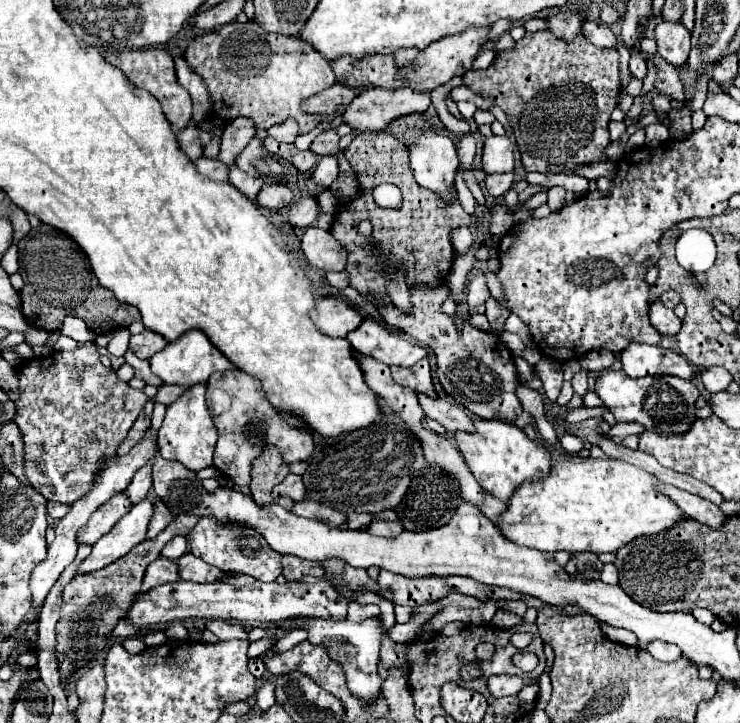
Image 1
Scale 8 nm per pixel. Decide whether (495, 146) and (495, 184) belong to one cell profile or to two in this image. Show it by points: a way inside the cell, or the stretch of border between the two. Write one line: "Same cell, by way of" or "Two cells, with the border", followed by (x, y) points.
Two cells, with the border (483, 175), (502, 174), (514, 171)

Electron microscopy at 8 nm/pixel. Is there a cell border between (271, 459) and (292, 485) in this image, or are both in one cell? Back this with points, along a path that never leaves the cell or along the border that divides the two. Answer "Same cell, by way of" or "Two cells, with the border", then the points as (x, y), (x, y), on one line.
Two cells, with the border (291, 473), (282, 483), (274, 487), (273, 496), (275, 498), (286, 496), (295, 502)

